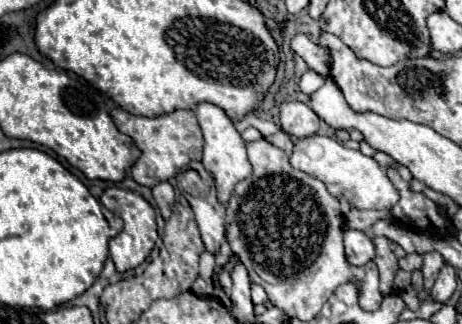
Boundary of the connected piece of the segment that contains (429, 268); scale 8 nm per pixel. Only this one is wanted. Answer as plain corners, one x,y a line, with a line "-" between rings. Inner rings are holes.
439,252
423,254
423,268
421,268
421,272
423,272
423,286
425,286
427,292
433,288
433,284
437,280
439,270
441,270
443,264
445,264
445,260
443,260
443,256

